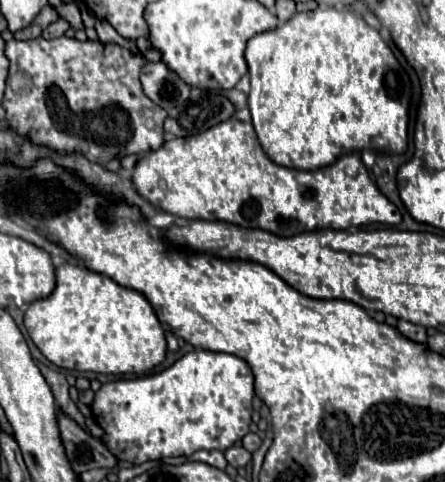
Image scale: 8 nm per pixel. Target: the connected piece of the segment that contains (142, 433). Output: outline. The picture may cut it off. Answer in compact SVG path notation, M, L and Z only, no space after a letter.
M196 349L172 367L138 377L104 383L92 403L92 413L104 429L108 449L128 463L162 457L190 457L200 449L230 449L250 433L254 375L246 361L228 353Z

